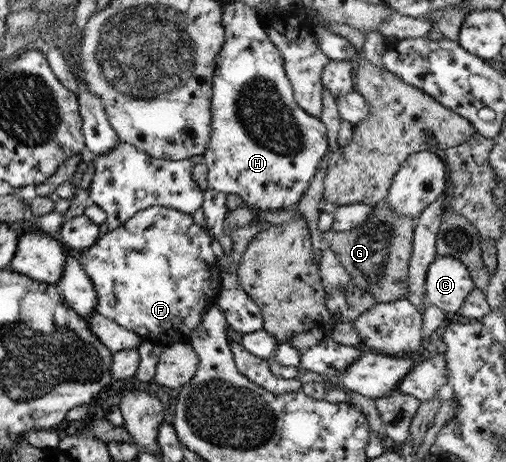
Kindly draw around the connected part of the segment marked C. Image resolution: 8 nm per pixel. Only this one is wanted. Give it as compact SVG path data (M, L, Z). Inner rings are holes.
M437 256L424 277L426 299L444 313L455 314L473 287L467 269L453 257Z

